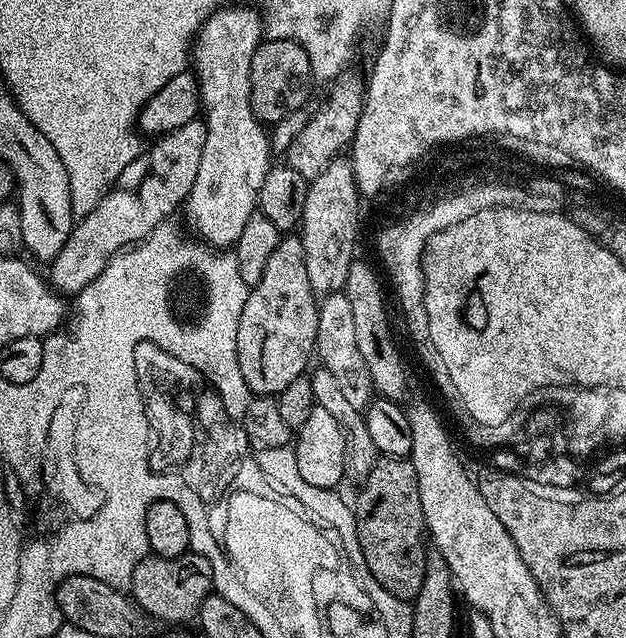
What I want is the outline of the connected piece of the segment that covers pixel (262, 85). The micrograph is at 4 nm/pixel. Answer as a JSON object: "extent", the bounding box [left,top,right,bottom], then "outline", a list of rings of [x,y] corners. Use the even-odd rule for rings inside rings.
{"extent":[250,38,312,124],"outline":[[[265,38],[258,49],[254,49],[254,61],[250,61],[250,105],[261,124],[276,124],[294,110],[304,109],[312,86],[310,57],[302,45],[285,39]]]}

